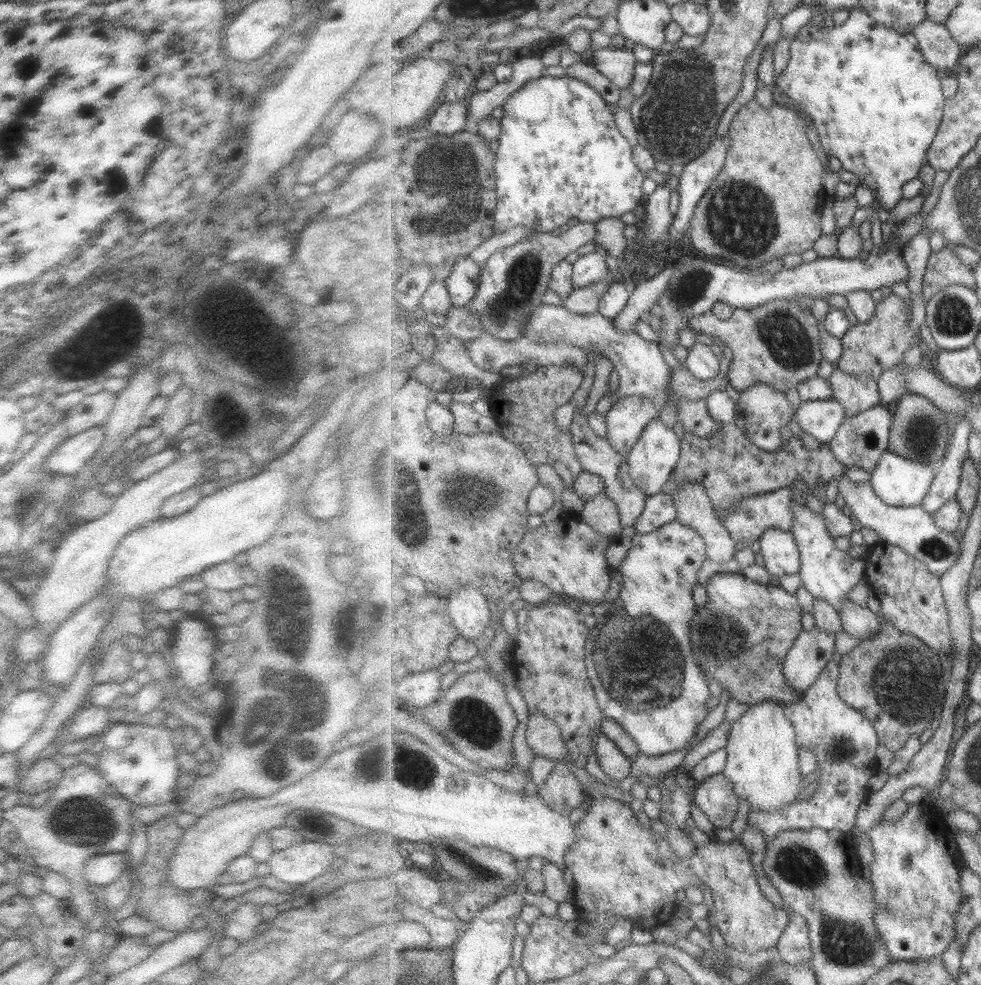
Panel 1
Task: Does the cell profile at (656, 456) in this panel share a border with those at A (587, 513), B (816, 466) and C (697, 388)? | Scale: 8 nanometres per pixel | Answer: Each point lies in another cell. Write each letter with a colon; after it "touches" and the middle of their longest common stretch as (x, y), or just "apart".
A: apart
B: touches (677, 464)
C: apart

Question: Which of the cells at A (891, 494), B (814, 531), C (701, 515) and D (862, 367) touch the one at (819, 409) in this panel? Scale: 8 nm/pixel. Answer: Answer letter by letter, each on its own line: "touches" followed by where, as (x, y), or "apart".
A: apart
B: apart
C: apart
D: apart

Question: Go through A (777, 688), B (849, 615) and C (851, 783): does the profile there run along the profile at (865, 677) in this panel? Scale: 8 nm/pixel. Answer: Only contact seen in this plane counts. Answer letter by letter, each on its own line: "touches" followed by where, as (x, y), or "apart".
A: apart
B: touches (875, 632)
C: touches (856, 708)

